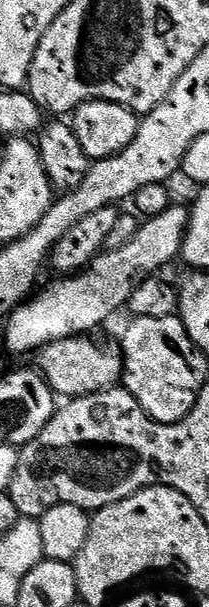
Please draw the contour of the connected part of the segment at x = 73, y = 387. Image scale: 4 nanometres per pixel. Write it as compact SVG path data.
M71 336L47 345L38 353L38 371L51 385L51 389L63 398L88 396L94 392L105 392L116 387L123 379L123 353L120 345L107 344L102 348L97 341L87 336Z

